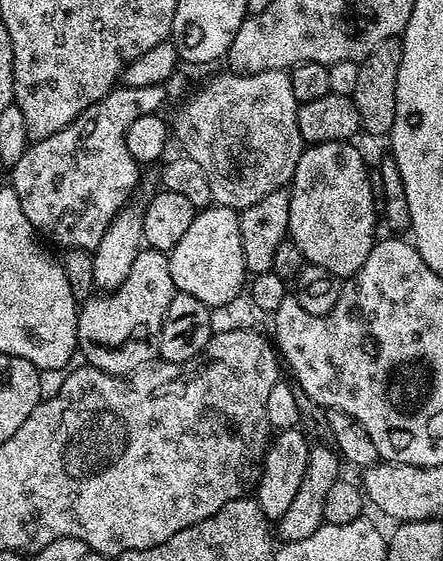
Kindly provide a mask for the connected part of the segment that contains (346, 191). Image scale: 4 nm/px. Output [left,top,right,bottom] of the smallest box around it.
[289,142,377,280]

